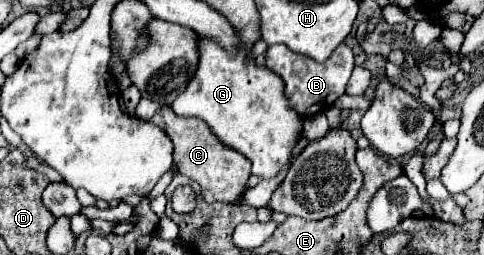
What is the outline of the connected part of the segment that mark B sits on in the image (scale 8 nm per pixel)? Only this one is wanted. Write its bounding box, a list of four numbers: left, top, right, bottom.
[265,43,353,117]

